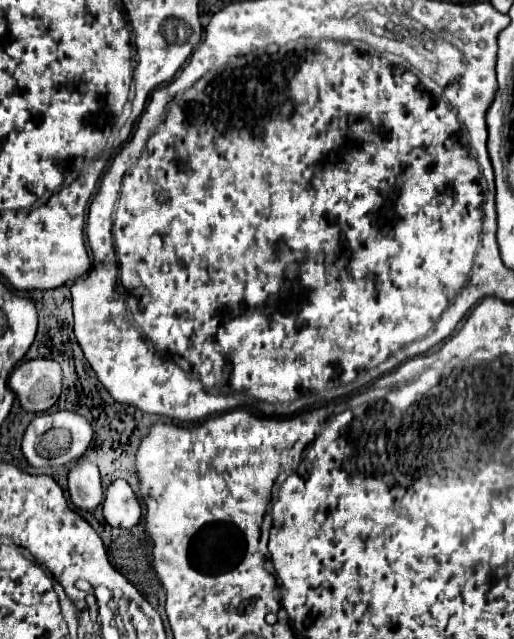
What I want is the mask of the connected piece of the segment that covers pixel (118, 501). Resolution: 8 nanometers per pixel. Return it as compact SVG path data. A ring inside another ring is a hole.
M115 480L103 500L103 516L113 528L133 528L141 520L141 504L137 494L125 480Z

